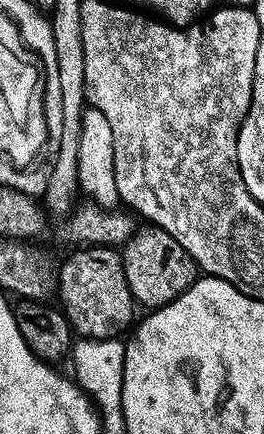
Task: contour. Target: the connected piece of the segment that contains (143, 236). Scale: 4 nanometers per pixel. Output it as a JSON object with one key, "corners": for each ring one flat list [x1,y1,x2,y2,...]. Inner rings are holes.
{"corners":[[143,225,135,234,122,244,123,268,131,296,136,304,147,306,147,309,163,307,181,293,190,289,195,280,200,278,199,266,185,253,185,249,165,229,154,225]]}

